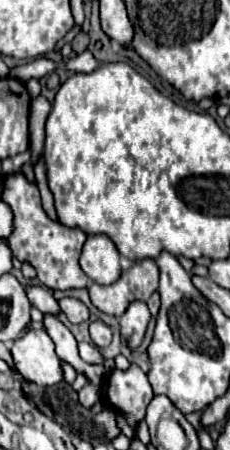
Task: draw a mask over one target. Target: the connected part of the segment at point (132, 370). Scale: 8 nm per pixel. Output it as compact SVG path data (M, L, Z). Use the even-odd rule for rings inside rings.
M131 365L127 371L111 371L105 381L103 401L117 413L121 413L127 425L137 427L145 419L145 407L153 399L151 383L147 375Z

